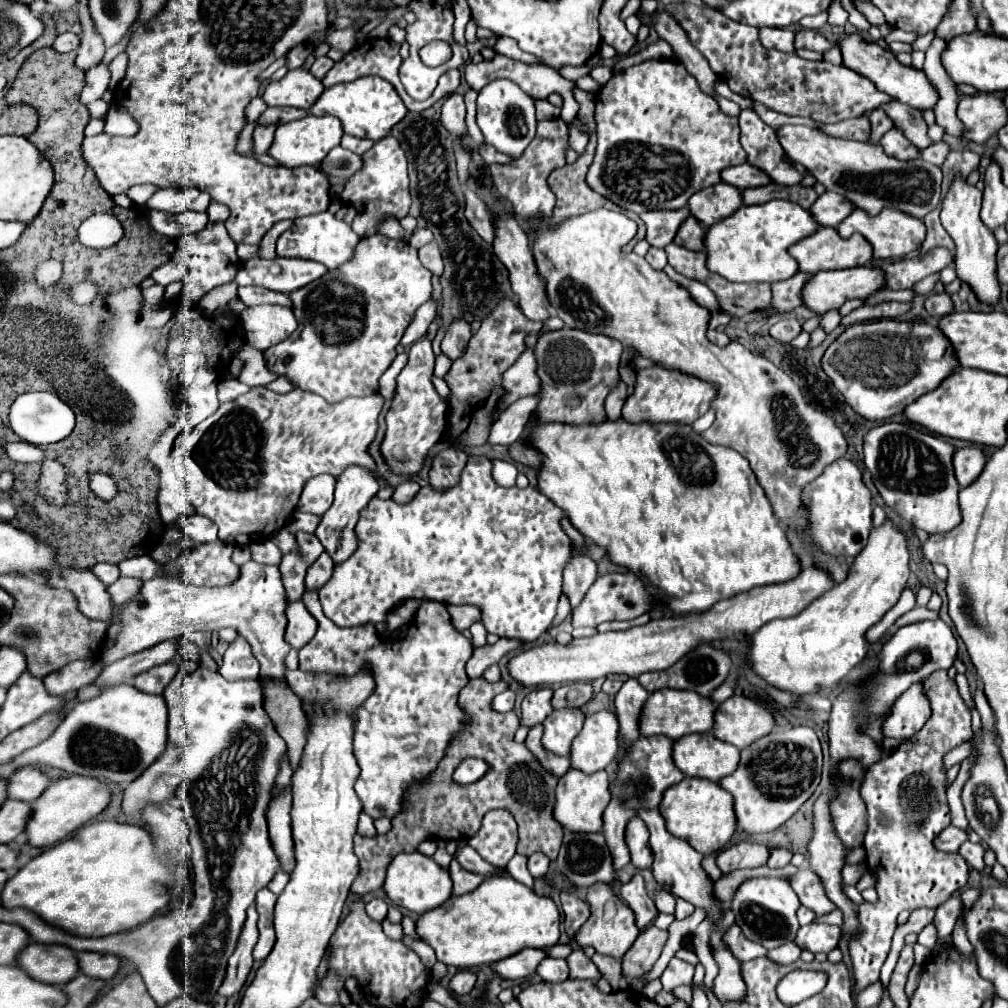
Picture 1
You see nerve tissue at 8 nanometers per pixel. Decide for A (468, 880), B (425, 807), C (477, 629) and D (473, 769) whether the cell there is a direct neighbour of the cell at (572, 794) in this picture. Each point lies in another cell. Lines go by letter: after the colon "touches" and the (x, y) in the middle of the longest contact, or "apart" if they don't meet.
A: apart
B: touches (553, 807)
C: apart
D: apart

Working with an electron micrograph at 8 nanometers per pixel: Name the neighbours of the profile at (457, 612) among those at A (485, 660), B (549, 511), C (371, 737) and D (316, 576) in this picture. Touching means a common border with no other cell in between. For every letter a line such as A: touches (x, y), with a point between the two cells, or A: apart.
A: apart
B: touches (469, 604)
C: touches (450, 620)
D: apart

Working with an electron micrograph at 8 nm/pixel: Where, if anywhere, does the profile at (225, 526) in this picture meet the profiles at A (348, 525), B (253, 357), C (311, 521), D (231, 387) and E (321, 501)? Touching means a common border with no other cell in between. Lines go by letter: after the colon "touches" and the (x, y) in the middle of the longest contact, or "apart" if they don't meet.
A: touches (359, 466)
B: touches (259, 385)
C: touches (290, 519)
D: touches (238, 396)
E: touches (307, 481)

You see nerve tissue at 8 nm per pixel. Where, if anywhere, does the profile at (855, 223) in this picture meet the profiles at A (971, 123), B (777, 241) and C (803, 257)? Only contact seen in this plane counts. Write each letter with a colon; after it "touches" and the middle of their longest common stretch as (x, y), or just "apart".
A: apart
B: apart
C: touches (868, 243)

